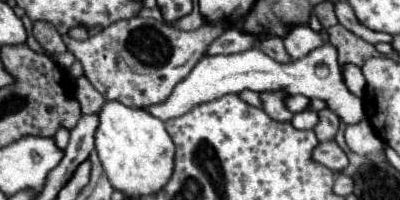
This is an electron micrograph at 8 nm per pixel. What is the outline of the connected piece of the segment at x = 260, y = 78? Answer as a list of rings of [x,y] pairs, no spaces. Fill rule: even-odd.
[[[323,44],[309,52],[305,58],[291,60],[287,64],[279,64],[273,58],[269,58],[261,48],[249,48],[239,54],[229,56],[203,56],[197,66],[187,74],[185,80],[181,80],[171,96],[161,102],[147,108],[149,114],[153,114],[159,120],[171,120],[177,116],[187,114],[191,108],[217,100],[225,94],[241,94],[243,90],[253,92],[287,92],[287,94],[303,94],[307,98],[319,98],[327,104],[331,112],[339,116],[345,124],[359,124],[365,120],[365,106],[359,96],[349,92],[349,88],[343,82],[341,68],[337,62],[337,50],[331,44]]]

